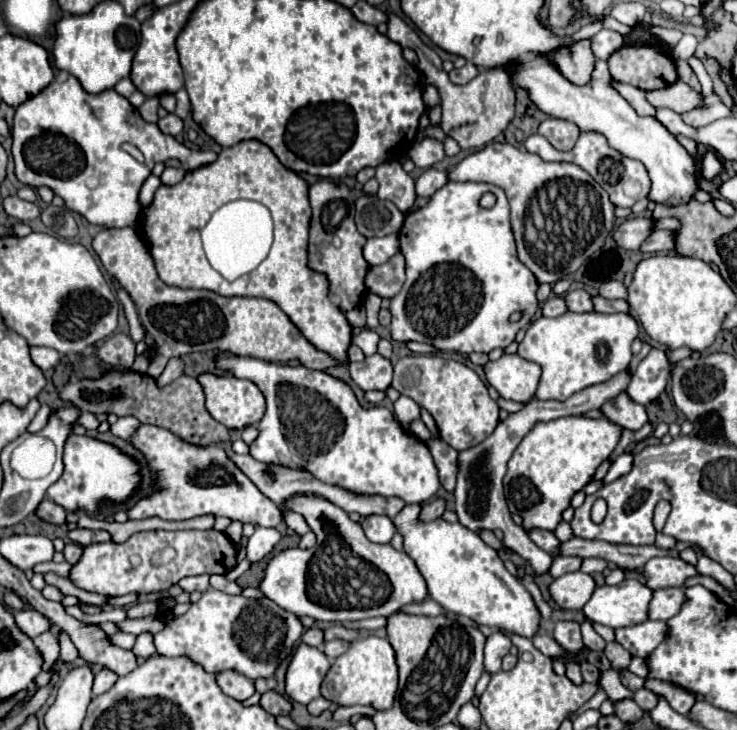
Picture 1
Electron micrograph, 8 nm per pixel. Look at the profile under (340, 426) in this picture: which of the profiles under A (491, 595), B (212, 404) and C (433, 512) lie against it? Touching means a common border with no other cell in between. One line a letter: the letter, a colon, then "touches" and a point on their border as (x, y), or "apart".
A: touches (414, 503)
B: touches (256, 387)
C: touches (429, 500)

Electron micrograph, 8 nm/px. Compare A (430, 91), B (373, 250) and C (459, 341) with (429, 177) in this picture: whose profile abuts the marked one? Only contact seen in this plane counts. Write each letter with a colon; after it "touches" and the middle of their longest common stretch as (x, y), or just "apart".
A: apart
B: apart
C: touches (439, 189)

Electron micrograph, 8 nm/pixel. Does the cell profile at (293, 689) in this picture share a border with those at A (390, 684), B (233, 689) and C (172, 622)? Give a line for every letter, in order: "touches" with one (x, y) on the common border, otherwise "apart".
A: touches (325, 678)
B: apart
C: touches (295, 647)

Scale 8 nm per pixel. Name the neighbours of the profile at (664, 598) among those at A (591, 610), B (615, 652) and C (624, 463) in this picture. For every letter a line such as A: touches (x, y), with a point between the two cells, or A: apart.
A: touches (649, 604)
B: apart
C: apart

